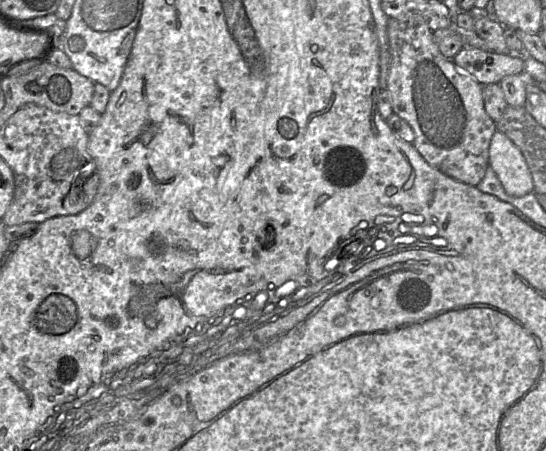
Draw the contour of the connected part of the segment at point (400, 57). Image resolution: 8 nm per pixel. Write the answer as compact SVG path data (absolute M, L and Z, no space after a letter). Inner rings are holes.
M422 16L388 19L390 68L387 89L393 112L414 131L412 145L432 167L477 186L489 167L489 147L496 122L486 113L483 86L445 58Z

